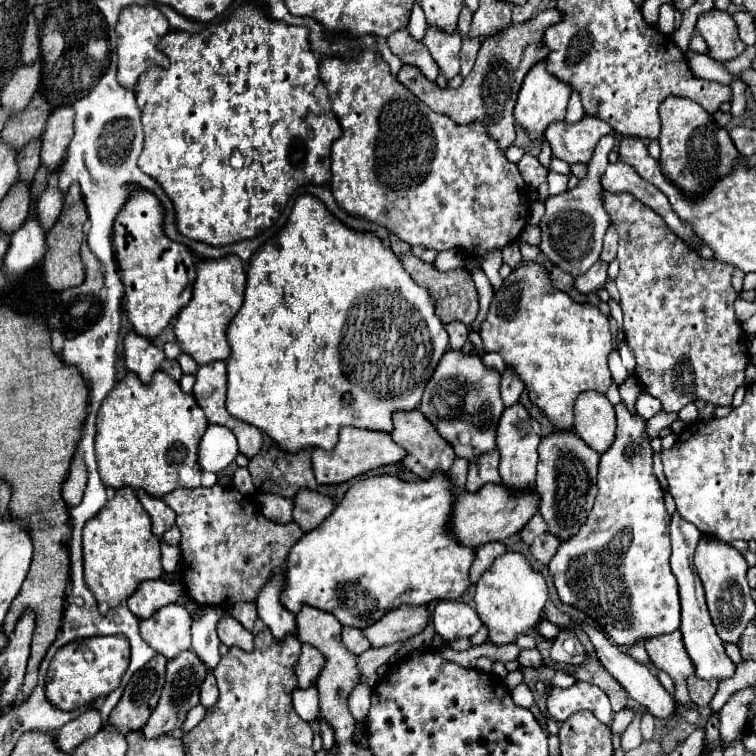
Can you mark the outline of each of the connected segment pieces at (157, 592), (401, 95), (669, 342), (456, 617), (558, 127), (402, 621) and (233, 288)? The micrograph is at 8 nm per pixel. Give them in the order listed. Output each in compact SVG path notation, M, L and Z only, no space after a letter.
M161 579L157 581L143 581L137 591L127 599L127 607L137 619L147 619L155 609L161 609L163 605L169 605L177 601L177 597L183 595L183 585L169 585Z
M365 51L357 59L327 57L319 69L333 113L343 129L343 135L333 143L333 179L329 185L343 211L383 225L411 247L461 249L471 259L491 249L503 249L519 237L529 219L529 187L517 165L507 161L483 125L455 125L449 117L427 109L423 101L397 83L389 65L373 51Z
M603 191L601 197L619 235L619 275L615 283L621 295L625 341L635 353L635 375L641 385L661 401L665 413L677 413L695 399L703 399L711 405L731 405L735 391L745 387L745 369L749 363L747 341L733 311L737 293L731 287L731 275L735 267L699 257L651 207L643 205L631 193Z
M439 601L433 611L433 623L435 631L447 641L473 637L483 625L475 609L463 601Z
M583 117L579 123L553 123L549 125L545 139L551 145L551 153L567 163L589 163L601 137L611 135L613 129L605 121L595 117Z
M403 605L403 609L387 613L387 617L379 619L375 625L369 625L363 631L373 647L383 647L419 635L421 631L425 631L429 621L431 611L427 605Z
M227 255L217 261L201 261L197 265L197 281L193 285L193 299L177 317L175 335L183 353L193 357L199 367L211 361L229 359L231 347L227 341L227 325L241 309L243 293L245 293L245 269L239 257Z

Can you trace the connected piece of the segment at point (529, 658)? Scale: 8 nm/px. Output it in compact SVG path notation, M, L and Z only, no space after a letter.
M523 649L521 655L519 655L519 665L521 667L537 667L541 663L545 663L545 661L543 661L539 649Z

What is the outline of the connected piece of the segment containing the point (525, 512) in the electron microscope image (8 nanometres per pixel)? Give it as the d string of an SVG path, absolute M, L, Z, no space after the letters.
M485 485L477 493L463 491L453 501L451 517L449 517L449 531L459 545L465 547L479 547L491 541L501 541L517 531L533 517L537 511L537 495L535 493L509 493L503 485Z

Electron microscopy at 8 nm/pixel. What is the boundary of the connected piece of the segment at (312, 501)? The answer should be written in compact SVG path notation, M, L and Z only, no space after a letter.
M299 491L295 497L295 509L293 509L293 521L307 533L321 525L331 513L335 505L329 497L317 493L317 491Z

